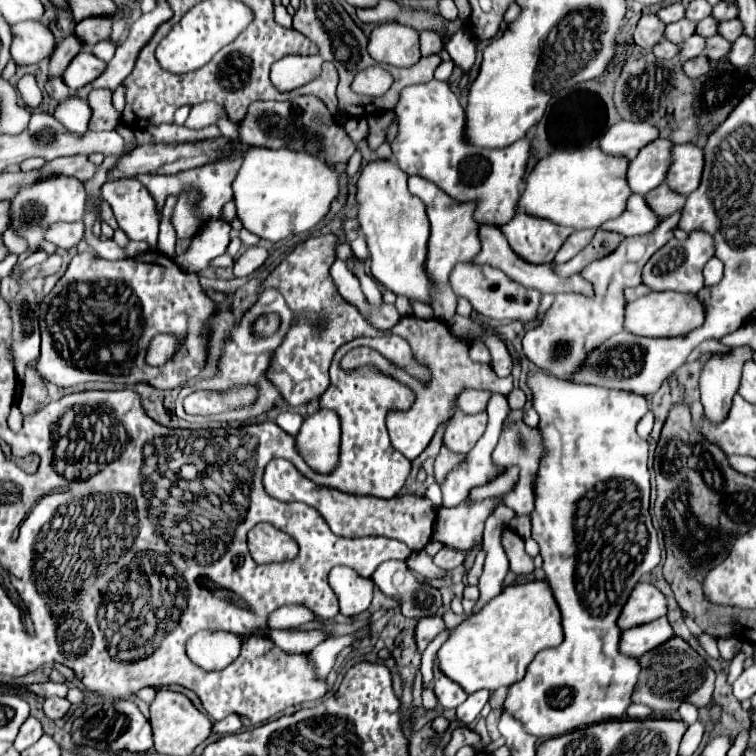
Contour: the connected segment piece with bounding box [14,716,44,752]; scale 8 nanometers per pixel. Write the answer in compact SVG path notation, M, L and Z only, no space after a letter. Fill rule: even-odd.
M30 716L30 718L22 724L22 728L20 728L20 732L18 732L16 740L14 740L14 748L16 748L18 752L22 752L22 750L26 750L28 746L32 746L42 734L44 734L44 732L42 732L42 724L40 724L34 716Z

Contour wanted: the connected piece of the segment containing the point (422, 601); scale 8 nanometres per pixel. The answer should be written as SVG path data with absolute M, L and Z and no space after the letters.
M400 560L382 564L374 576L374 586L388 598L400 602L400 612L406 618L434 616L442 606L442 596L438 588L418 582L414 574L408 574L408 566Z

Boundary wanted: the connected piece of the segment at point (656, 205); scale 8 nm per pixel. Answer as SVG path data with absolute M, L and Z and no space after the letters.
M660 184L658 188L654 188L654 192L646 194L646 204L650 204L650 210L662 218L678 212L684 206L684 202L686 202L686 198L678 196L670 188L666 188L666 184Z

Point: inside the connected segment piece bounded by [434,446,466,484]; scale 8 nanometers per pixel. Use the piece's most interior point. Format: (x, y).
(446, 461)

